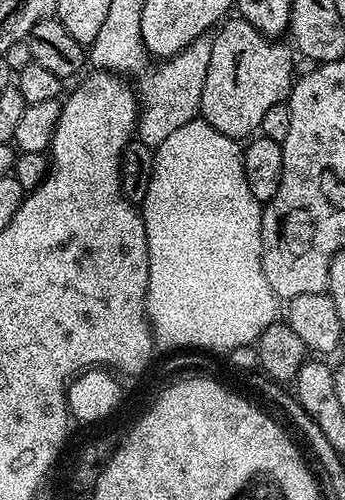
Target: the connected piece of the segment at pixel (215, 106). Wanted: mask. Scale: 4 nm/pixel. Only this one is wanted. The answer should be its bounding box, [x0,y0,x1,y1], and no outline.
[200,17,296,140]

